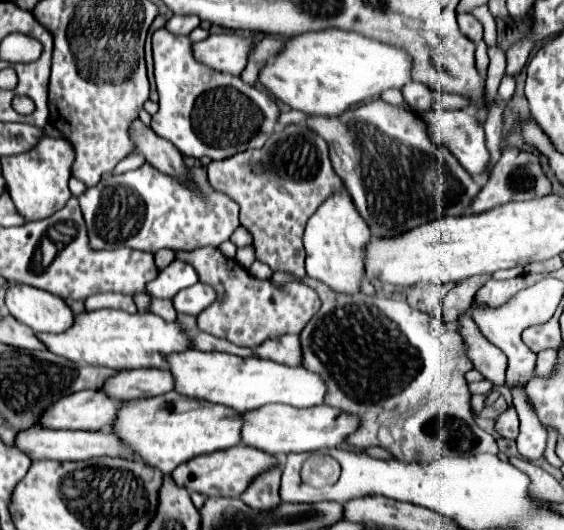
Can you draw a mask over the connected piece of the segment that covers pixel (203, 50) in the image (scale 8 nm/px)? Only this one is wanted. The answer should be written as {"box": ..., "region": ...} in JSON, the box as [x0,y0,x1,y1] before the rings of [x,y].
{"box":[192,34,262,76],"region":[[[212,34],[206,40],[192,42],[192,52],[194,58],[204,62],[204,66],[208,68],[240,76],[240,72],[246,66],[248,54],[252,52],[252,42],[256,42],[256,38],[262,38],[262,34],[252,38]]]}

